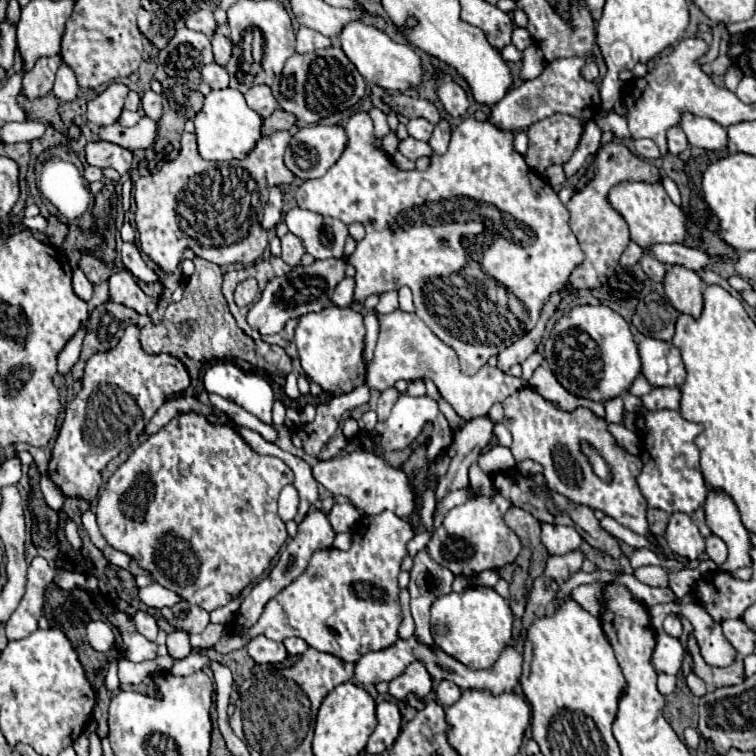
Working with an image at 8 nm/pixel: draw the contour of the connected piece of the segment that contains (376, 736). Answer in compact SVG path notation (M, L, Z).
M392 700L380 702L376 706L376 718L378 718L378 726L366 744L366 752L370 754L380 754L388 746L392 746L392 742L400 732L400 720L402 720L398 704Z

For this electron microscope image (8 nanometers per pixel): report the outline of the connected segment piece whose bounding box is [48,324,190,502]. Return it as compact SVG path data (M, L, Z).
M130 324L116 348L96 352L86 362L82 390L66 406L66 418L54 442L48 466L48 478L64 496L94 502L102 486L102 470L106 464L138 440L144 426L170 396L190 386L190 376L178 358L170 354L146 354L138 336L138 326Z

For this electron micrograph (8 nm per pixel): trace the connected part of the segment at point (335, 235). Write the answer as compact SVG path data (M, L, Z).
M292 208L284 222L288 224L290 232L302 240L306 252L316 260L344 256L344 240L348 238L348 228L344 222L336 218L324 218L302 208Z

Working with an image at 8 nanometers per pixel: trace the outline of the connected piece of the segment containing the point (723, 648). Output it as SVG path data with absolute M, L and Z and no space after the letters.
M690 600L690 602L680 605L675 603L673 613L686 616L692 622L700 652L708 664L712 664L712 666L730 666L732 664L736 652L726 642L720 624L714 624L714 620L710 620L710 614L704 608L698 608L698 604L694 604L694 600Z

